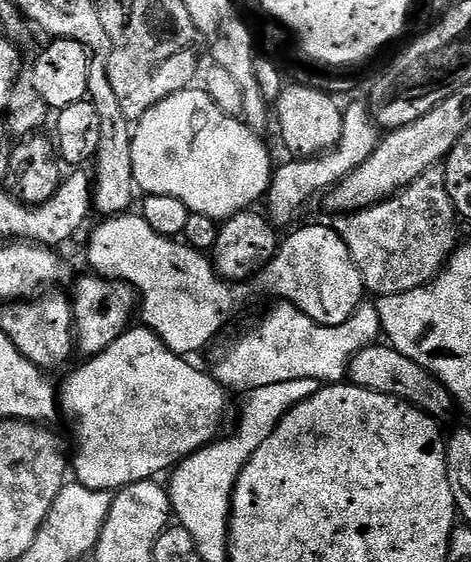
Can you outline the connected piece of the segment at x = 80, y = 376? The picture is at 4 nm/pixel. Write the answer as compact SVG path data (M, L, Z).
M141 325L131 326L116 341L112 341L112 345L108 345L108 349L104 349L99 355L87 358L83 367L78 367L74 371L74 375L70 375L66 379L66 395L64 391L64 411L71 415L70 419L74 422L74 435L78 438L78 452L75 453L74 459L72 455L72 475L77 482L83 483L88 489L96 489L97 491L109 491L115 493L126 486L132 485L134 482L144 482L153 480L163 473L169 472L171 468L182 462L187 455L194 451L199 451L202 447L207 447L209 443L219 438L220 432L223 430L222 422L226 419L226 395L227 388L223 387L213 374L201 371L198 367L193 367L189 358L177 355L172 349L168 349L168 345L164 345L164 341L160 341L160 337L155 331L149 331L147 327Z

